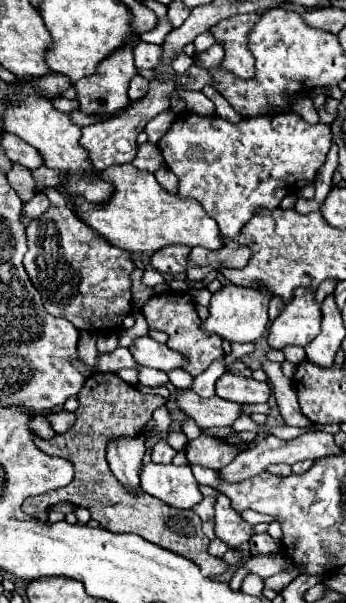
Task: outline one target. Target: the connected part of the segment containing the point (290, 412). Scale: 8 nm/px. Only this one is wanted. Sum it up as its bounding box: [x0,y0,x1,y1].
[262,360,312,428]

